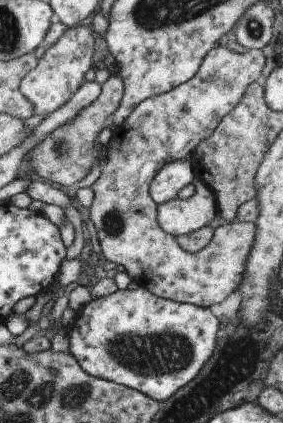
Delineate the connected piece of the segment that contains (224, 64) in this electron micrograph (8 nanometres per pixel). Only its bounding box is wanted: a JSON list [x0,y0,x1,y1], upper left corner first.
[88,43,265,308]

